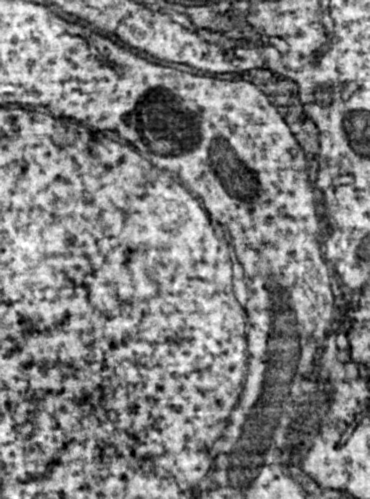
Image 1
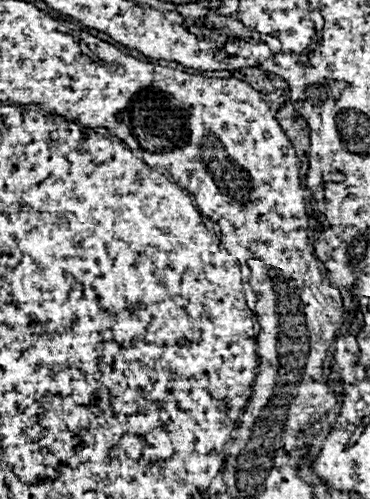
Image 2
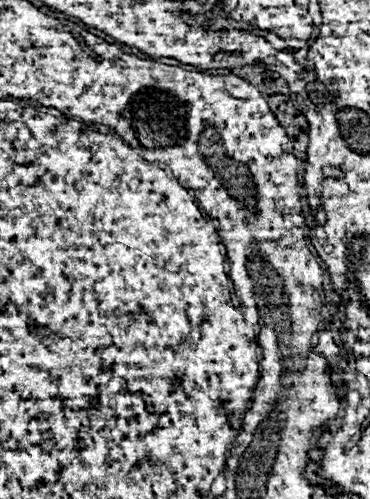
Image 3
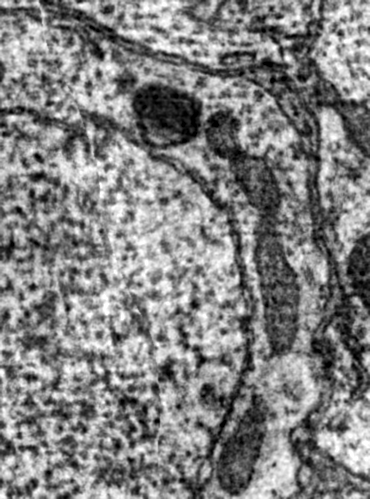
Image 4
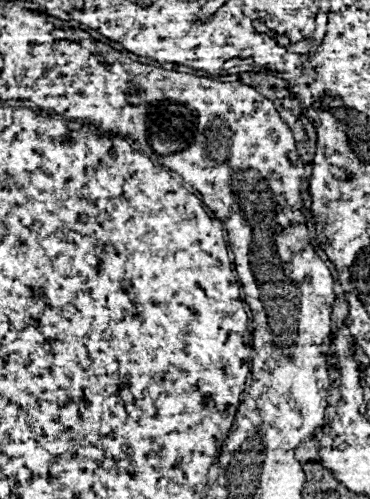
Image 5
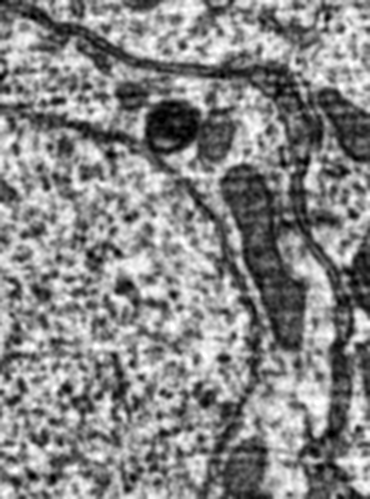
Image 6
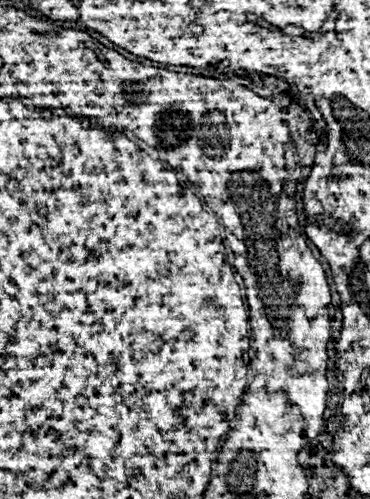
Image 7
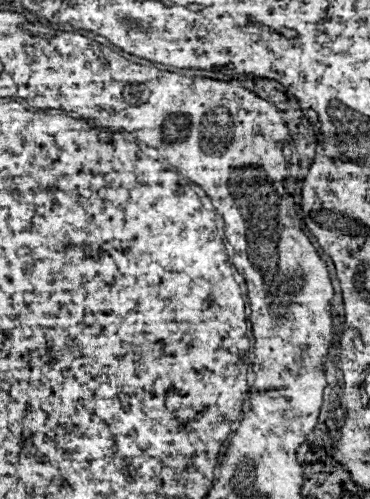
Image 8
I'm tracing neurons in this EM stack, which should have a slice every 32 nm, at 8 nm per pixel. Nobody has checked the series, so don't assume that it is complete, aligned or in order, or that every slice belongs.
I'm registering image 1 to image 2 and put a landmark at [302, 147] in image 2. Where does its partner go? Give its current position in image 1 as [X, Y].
[311, 149]

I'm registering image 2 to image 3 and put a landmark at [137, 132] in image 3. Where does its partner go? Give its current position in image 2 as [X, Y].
[137, 136]

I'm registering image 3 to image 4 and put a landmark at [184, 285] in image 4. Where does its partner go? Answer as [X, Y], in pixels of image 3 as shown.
[192, 301]

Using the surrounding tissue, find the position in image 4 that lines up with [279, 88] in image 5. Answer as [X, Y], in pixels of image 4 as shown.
[278, 82]

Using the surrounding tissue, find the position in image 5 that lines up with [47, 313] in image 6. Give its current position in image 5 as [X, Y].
[42, 313]

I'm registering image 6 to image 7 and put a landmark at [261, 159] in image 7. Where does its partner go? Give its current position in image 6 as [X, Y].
[259, 154]

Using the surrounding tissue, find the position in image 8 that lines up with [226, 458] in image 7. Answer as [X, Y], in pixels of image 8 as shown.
[228, 461]

